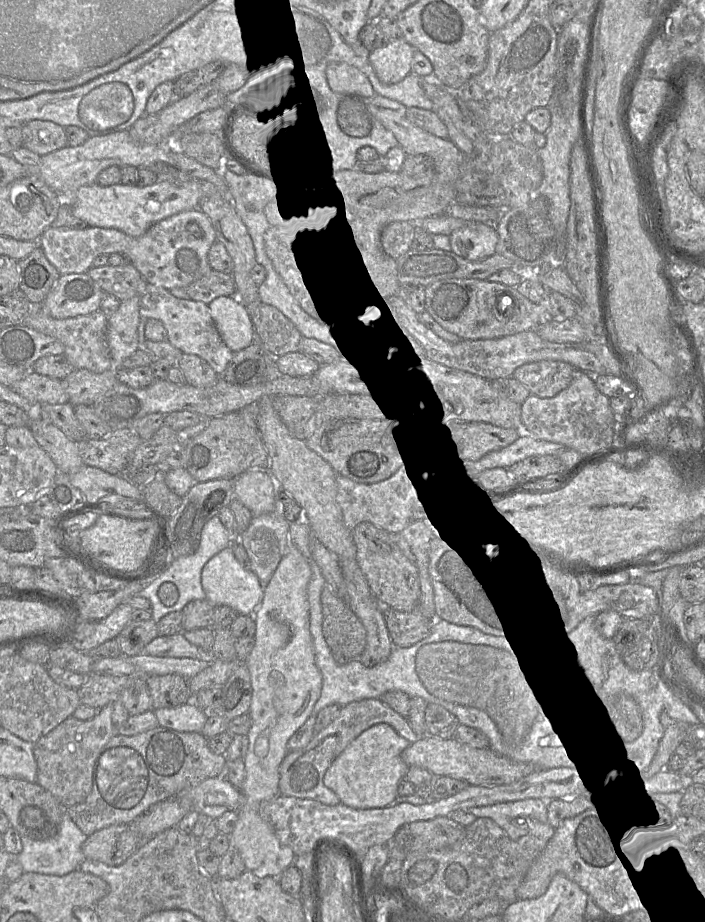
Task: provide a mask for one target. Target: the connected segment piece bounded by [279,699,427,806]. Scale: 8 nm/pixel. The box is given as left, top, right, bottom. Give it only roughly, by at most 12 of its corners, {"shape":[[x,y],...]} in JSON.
{"shape":[[380,699],[340,708],[306,747],[287,753],[279,794],[330,806],[332,762],[365,730],[390,725],[410,743],[407,718]]}

